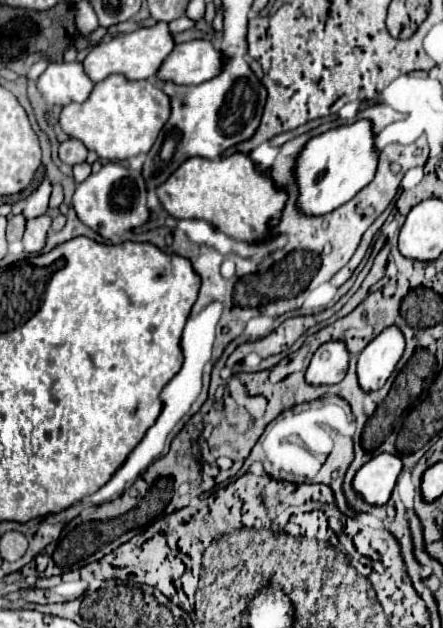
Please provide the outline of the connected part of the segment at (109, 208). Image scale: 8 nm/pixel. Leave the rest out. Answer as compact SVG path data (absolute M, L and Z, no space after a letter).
M108 161L102 165L98 173L92 173L86 181L76 187L72 205L82 223L98 231L106 239L114 239L118 233L144 225L150 219L150 211L146 207L146 187L140 171L124 167L116 161Z

